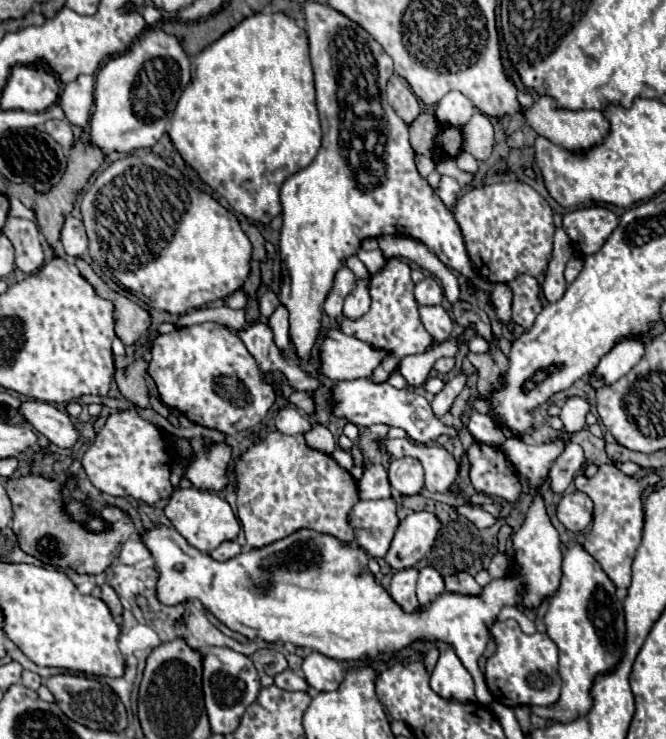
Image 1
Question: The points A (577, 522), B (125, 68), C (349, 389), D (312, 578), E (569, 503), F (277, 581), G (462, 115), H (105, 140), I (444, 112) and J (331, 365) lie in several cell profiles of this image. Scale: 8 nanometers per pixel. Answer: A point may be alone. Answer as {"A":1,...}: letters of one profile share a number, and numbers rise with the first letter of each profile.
{"A":1,"B":2,"C":3,"D":4,"E":1,"F":4,"G":5,"H":2,"I":5,"J":6}

